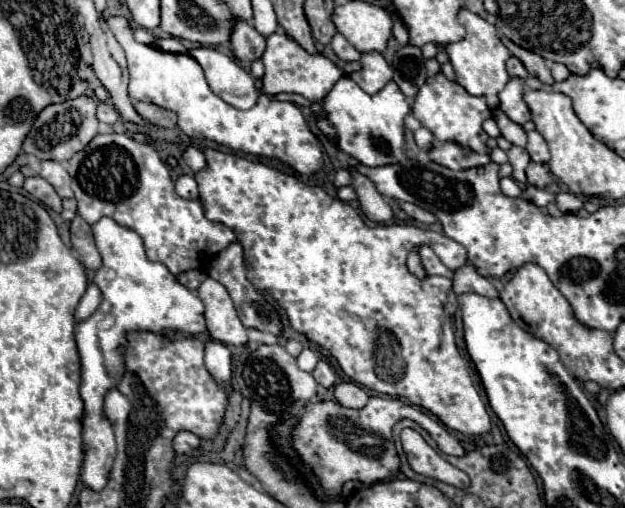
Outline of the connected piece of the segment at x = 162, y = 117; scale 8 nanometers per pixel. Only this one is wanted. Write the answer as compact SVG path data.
M133 102L135 110L139 112L139 116L151 124L157 124L157 126L163 126L163 128L173 128L177 126L177 116L157 104L149 104L149 102Z

